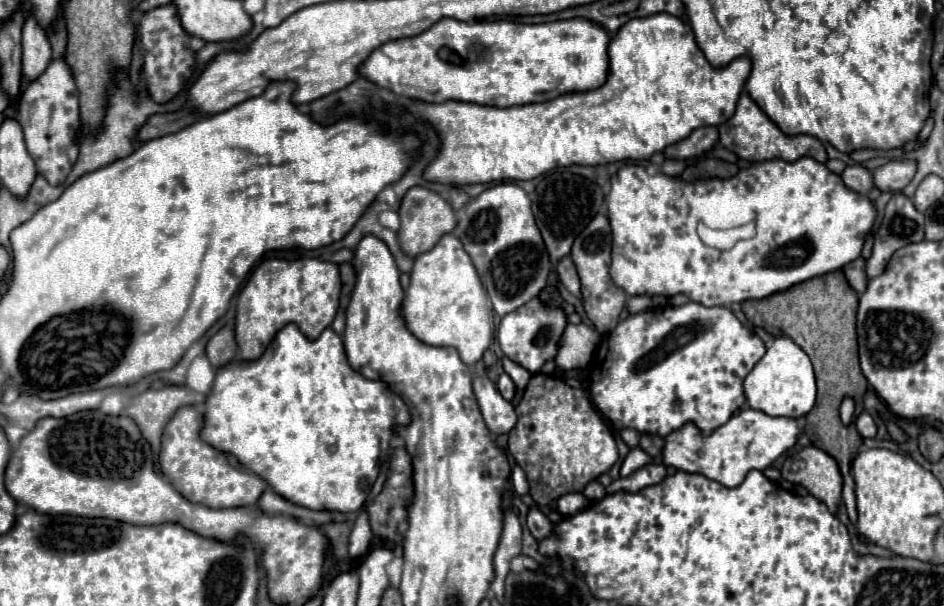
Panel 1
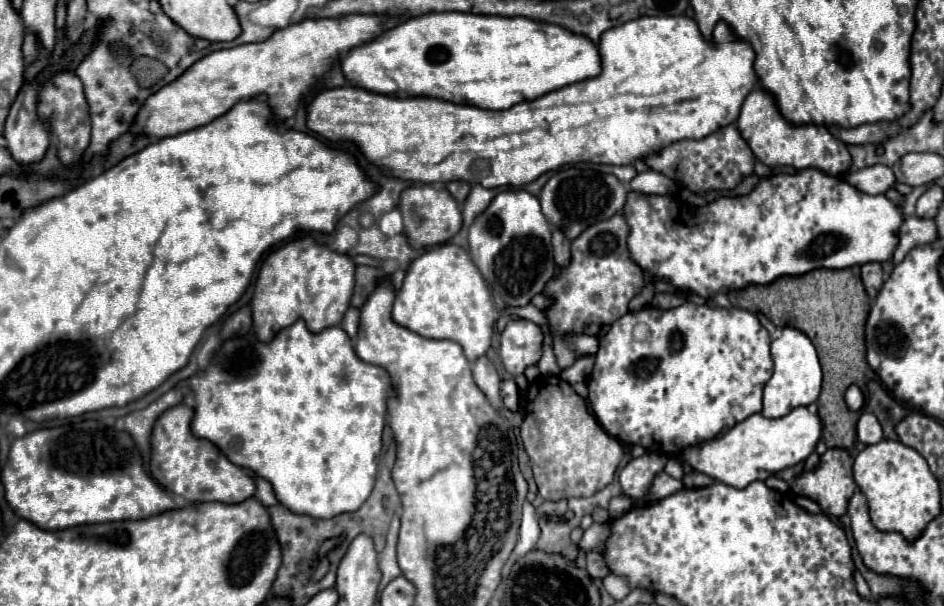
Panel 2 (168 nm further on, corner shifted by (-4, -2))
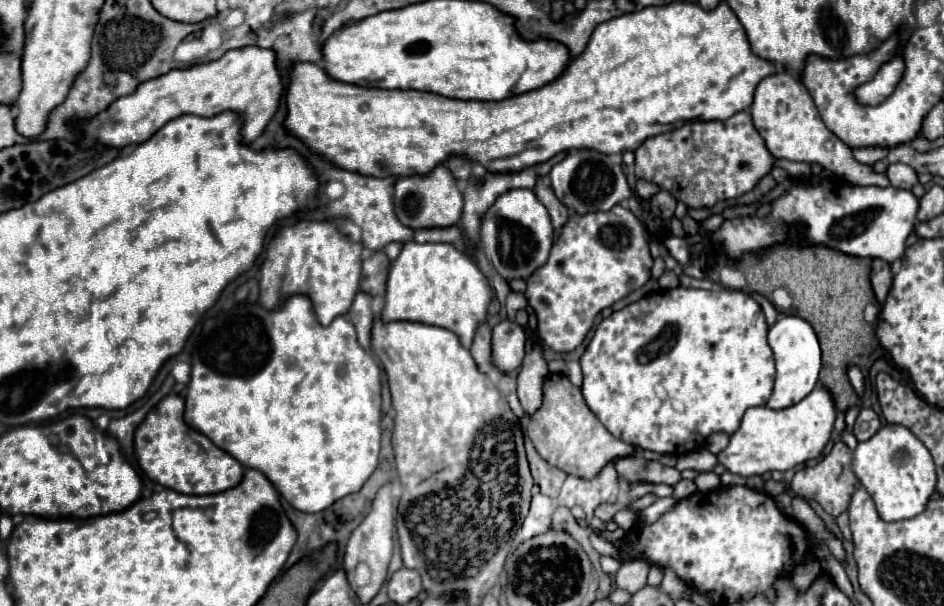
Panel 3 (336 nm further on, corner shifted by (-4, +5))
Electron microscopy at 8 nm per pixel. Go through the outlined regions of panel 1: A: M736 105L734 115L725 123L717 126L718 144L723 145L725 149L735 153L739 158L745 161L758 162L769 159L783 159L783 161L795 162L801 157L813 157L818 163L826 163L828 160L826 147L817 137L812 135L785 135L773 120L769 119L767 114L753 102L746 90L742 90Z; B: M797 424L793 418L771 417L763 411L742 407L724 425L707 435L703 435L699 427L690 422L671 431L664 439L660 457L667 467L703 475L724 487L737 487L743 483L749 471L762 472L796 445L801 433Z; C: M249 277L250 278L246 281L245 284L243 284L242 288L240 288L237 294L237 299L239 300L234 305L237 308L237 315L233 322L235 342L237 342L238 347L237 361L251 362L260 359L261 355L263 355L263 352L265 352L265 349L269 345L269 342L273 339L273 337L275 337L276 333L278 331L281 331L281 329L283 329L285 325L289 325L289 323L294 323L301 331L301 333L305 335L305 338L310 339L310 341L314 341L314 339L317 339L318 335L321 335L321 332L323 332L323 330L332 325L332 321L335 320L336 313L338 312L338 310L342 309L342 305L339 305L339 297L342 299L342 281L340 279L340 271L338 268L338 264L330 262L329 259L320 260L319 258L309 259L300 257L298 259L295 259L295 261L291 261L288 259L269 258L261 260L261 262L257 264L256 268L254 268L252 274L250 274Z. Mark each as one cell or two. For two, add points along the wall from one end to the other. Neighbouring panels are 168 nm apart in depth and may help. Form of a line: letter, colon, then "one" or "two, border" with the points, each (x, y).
A: one
B: one
C: one

